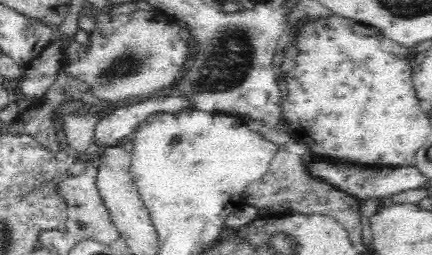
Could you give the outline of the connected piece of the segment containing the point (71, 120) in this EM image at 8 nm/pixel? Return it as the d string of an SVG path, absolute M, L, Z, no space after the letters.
M97 111L90 112L86 116L63 112L61 126L65 133L65 142L68 144L67 152L74 154L90 152L94 143L92 140L94 126L99 120L101 120L101 116Z

